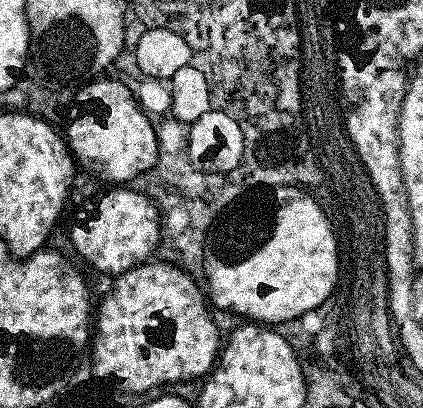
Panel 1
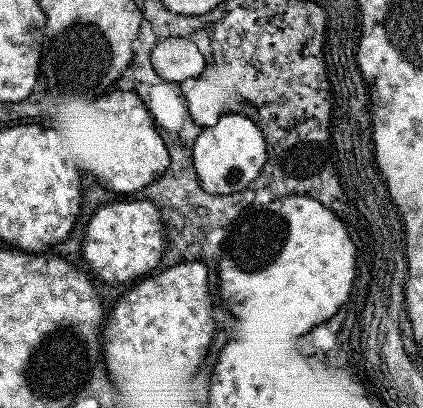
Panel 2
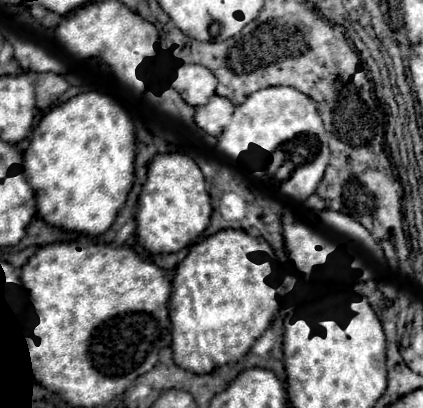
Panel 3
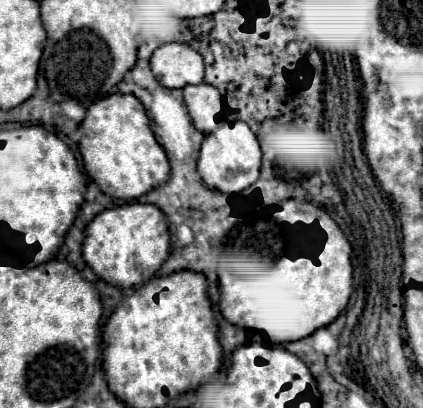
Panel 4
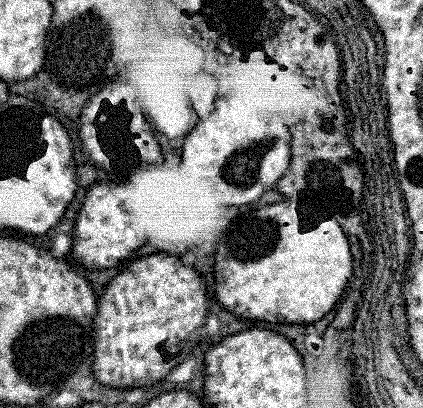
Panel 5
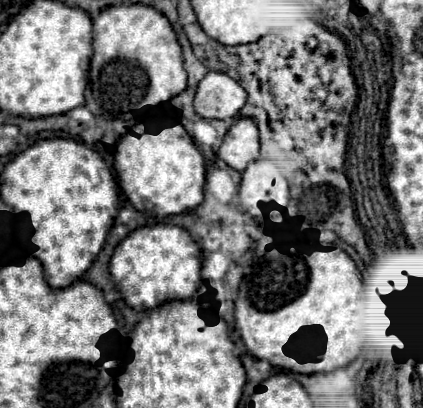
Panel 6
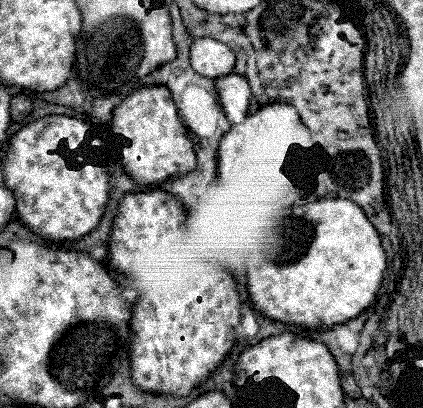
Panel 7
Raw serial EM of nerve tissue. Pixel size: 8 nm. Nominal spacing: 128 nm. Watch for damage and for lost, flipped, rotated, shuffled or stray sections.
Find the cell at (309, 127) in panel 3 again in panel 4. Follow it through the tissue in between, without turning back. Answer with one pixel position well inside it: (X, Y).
(229, 161)

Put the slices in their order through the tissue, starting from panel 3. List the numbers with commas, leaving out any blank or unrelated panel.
3, 5, 7, 2, 4, 1, 6

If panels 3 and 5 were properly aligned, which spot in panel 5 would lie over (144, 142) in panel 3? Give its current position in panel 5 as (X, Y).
(81, 161)

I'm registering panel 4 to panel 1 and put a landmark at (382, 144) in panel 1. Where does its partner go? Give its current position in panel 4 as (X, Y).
(395, 166)

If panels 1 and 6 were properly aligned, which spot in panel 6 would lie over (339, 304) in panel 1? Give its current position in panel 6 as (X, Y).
(369, 359)

